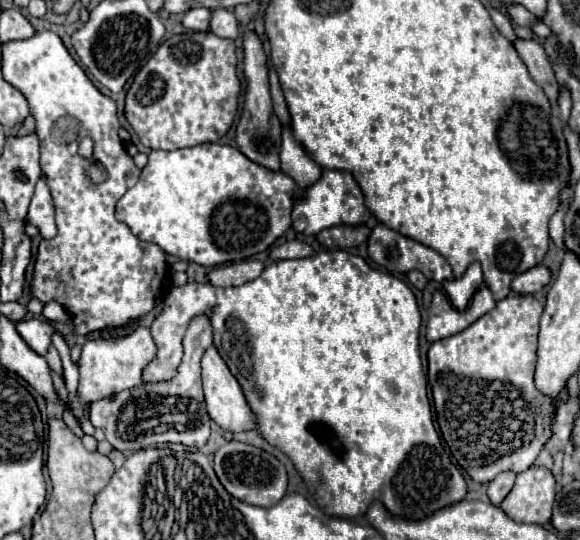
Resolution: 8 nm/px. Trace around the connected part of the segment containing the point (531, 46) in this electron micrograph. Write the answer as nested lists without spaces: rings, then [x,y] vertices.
[[[515,40],[515,50],[519,52],[521,60],[525,62],[531,78],[543,88],[543,92],[547,94],[549,102],[555,106],[557,104],[557,96],[559,96],[559,86],[555,80],[555,74],[551,70],[551,64],[543,52],[543,46],[535,40]]]

